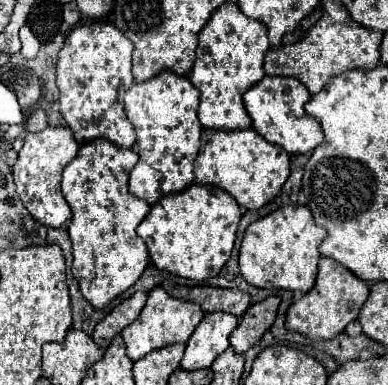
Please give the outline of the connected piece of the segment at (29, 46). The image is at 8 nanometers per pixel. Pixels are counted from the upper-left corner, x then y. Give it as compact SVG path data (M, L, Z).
M23 24L23 26L21 26L19 36L21 36L21 42L23 42L23 48L21 48L23 58L27 58L27 60L35 58L35 56L37 56L37 52L39 52L39 46L41 46L41 44L39 44L39 40L37 40L37 36L31 32L31 28L29 28L27 24Z

